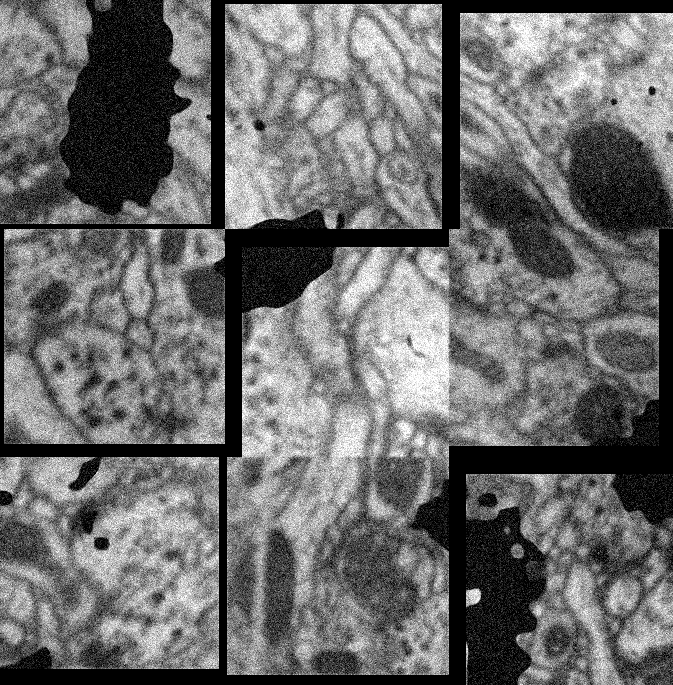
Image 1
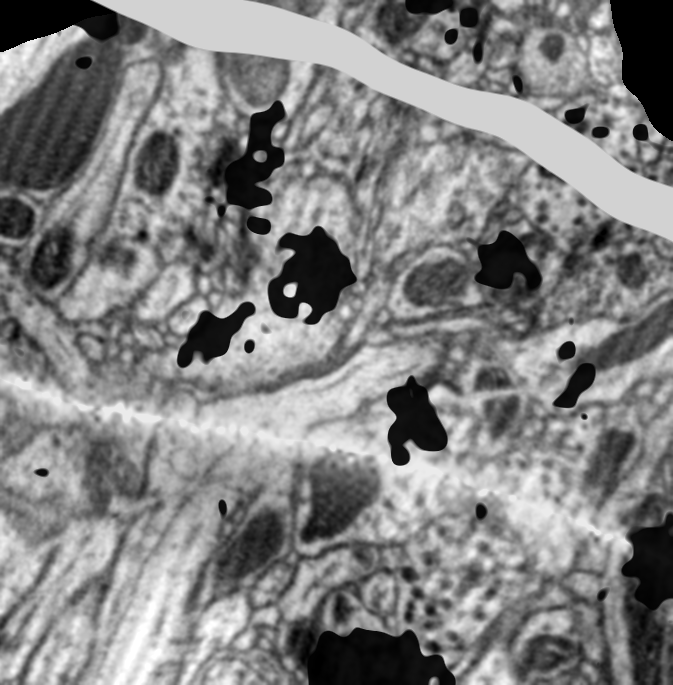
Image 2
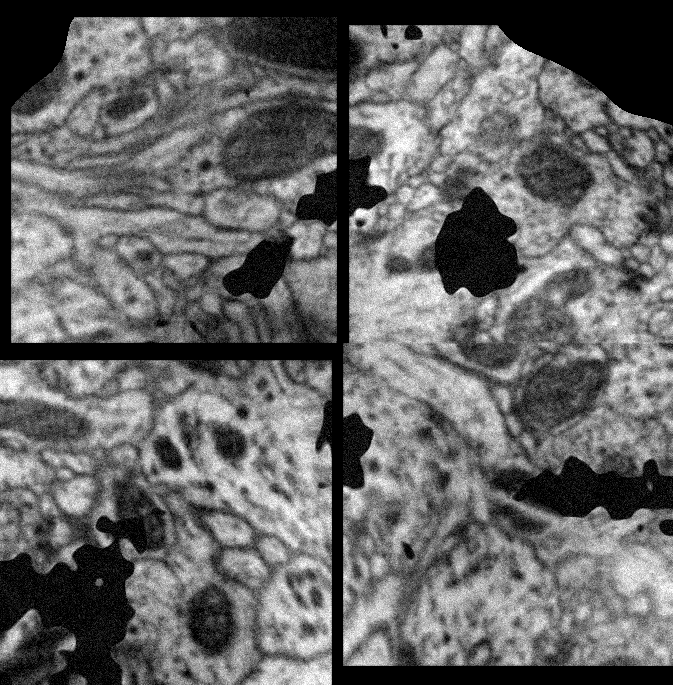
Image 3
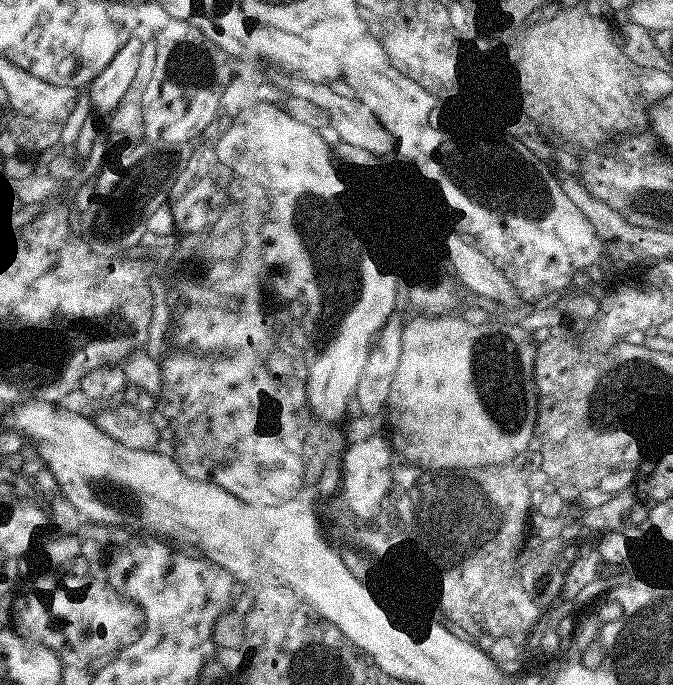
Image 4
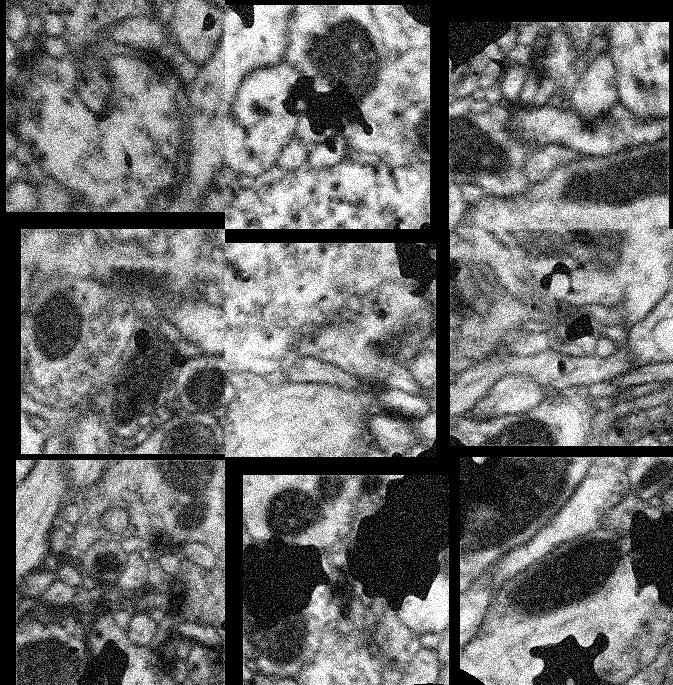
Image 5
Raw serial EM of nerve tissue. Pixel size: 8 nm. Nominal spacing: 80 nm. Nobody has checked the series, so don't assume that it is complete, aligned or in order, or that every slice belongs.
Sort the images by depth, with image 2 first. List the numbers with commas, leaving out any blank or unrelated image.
2, 1, 3, 5, 4

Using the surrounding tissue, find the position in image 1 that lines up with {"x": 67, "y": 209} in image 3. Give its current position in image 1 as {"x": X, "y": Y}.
{"x": 339, "y": 41}

